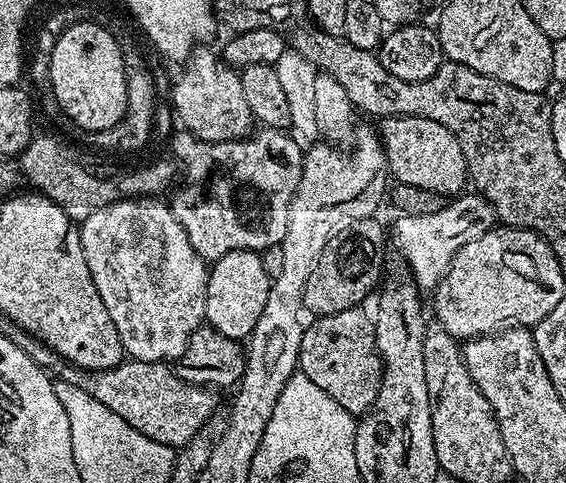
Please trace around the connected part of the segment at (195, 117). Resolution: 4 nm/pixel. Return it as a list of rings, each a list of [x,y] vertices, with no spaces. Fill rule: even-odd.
[[[199,47],[185,62],[182,74],[174,85],[174,109],[178,112],[177,120],[181,128],[201,141],[241,141],[250,136],[256,122],[252,115],[252,107],[248,107],[248,99],[244,99],[244,83],[237,68],[231,67],[222,60],[210,47]]]

